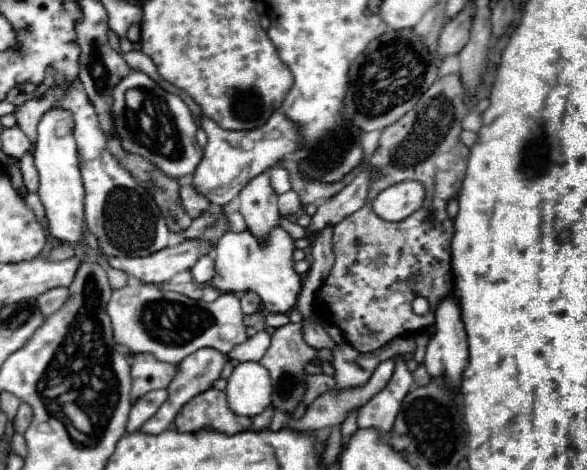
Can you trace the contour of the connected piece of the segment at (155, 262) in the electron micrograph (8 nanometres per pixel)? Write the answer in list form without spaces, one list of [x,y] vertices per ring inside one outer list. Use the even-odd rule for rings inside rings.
[[[182,241],[174,247],[166,247],[148,257],[106,257],[108,265],[124,271],[142,283],[164,283],[180,271],[192,269],[200,255],[210,253],[210,243],[206,241]]]

